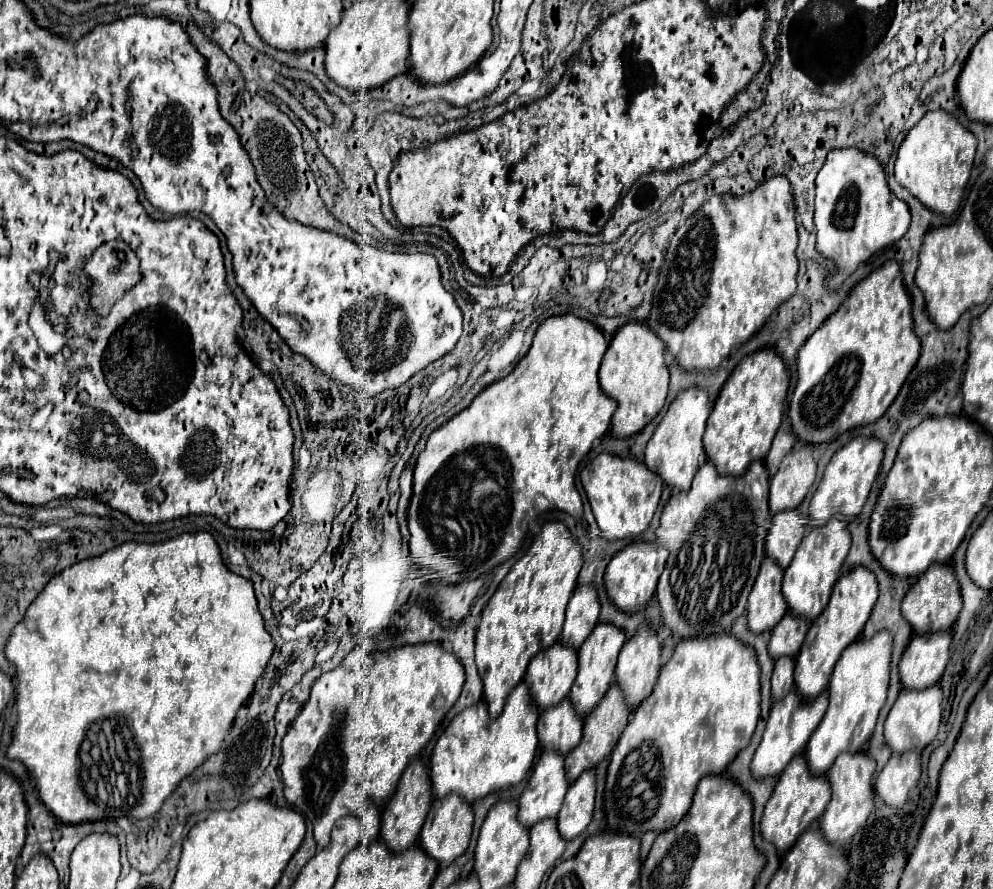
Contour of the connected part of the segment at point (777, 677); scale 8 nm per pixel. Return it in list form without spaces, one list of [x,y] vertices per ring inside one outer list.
[[[782,657],[776,661],[772,675],[772,699],[782,699],[794,689],[794,659]]]

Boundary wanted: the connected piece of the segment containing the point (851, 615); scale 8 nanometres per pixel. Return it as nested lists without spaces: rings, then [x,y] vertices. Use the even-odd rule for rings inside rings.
[[[864,567],[852,569],[848,575],[842,575],[836,581],[830,603],[824,607],[820,617],[812,621],[804,647],[800,649],[800,655],[796,657],[796,693],[802,699],[814,699],[816,695],[820,695],[820,691],[828,687],[836,661],[840,659],[842,651],[860,637],[876,605],[876,599],[878,599],[876,577],[872,575],[872,571]]]

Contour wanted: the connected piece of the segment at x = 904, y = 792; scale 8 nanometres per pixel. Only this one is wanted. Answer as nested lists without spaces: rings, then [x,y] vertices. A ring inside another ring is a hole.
[[[908,753],[908,755],[892,755],[892,759],[886,763],[886,767],[876,777],[874,789],[880,799],[890,807],[902,807],[908,799],[910,789],[920,779],[920,755]]]

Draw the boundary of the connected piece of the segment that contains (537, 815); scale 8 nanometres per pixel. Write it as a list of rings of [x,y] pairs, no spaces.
[[[546,749],[528,779],[528,785],[518,799],[518,819],[524,827],[532,827],[542,819],[556,819],[568,781],[564,775],[564,757],[552,749]]]

